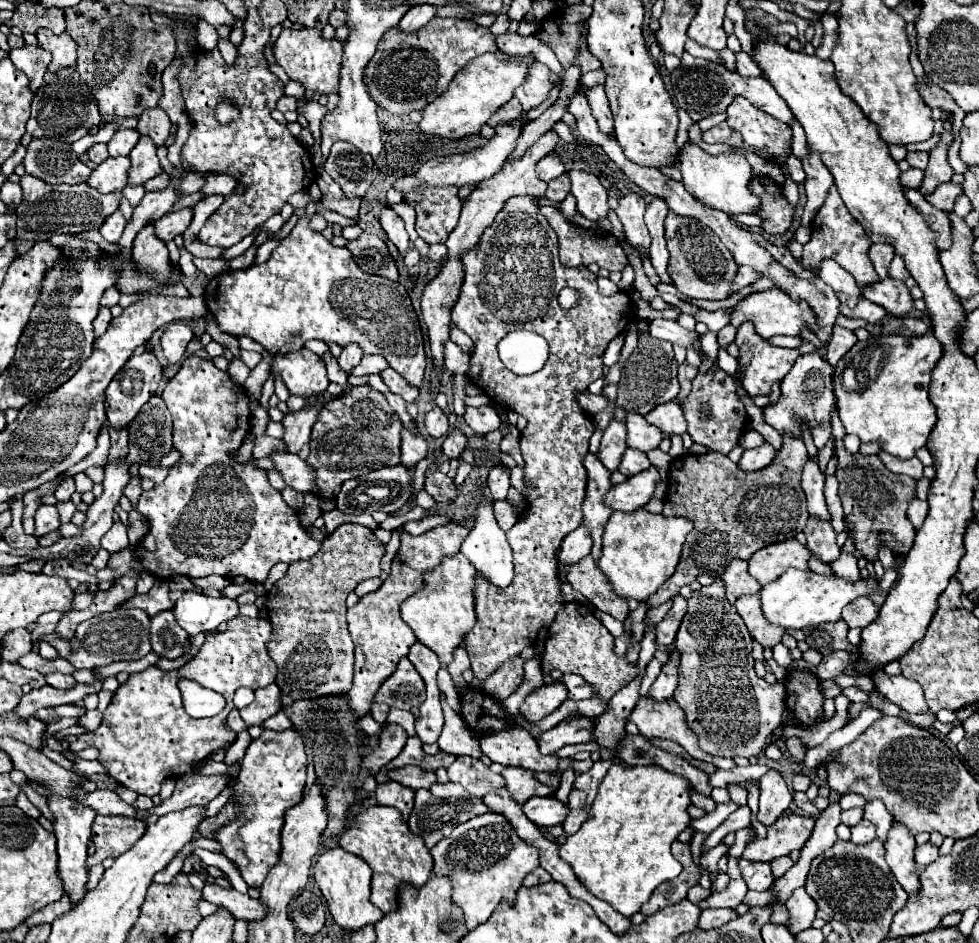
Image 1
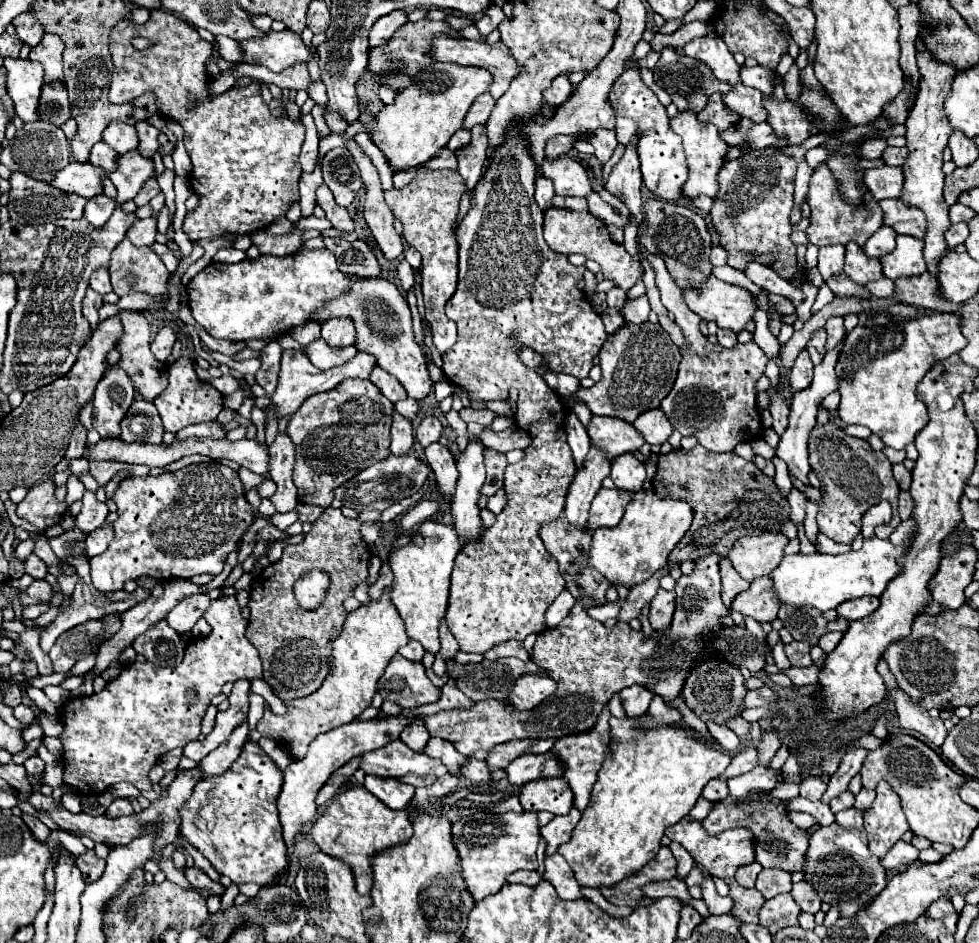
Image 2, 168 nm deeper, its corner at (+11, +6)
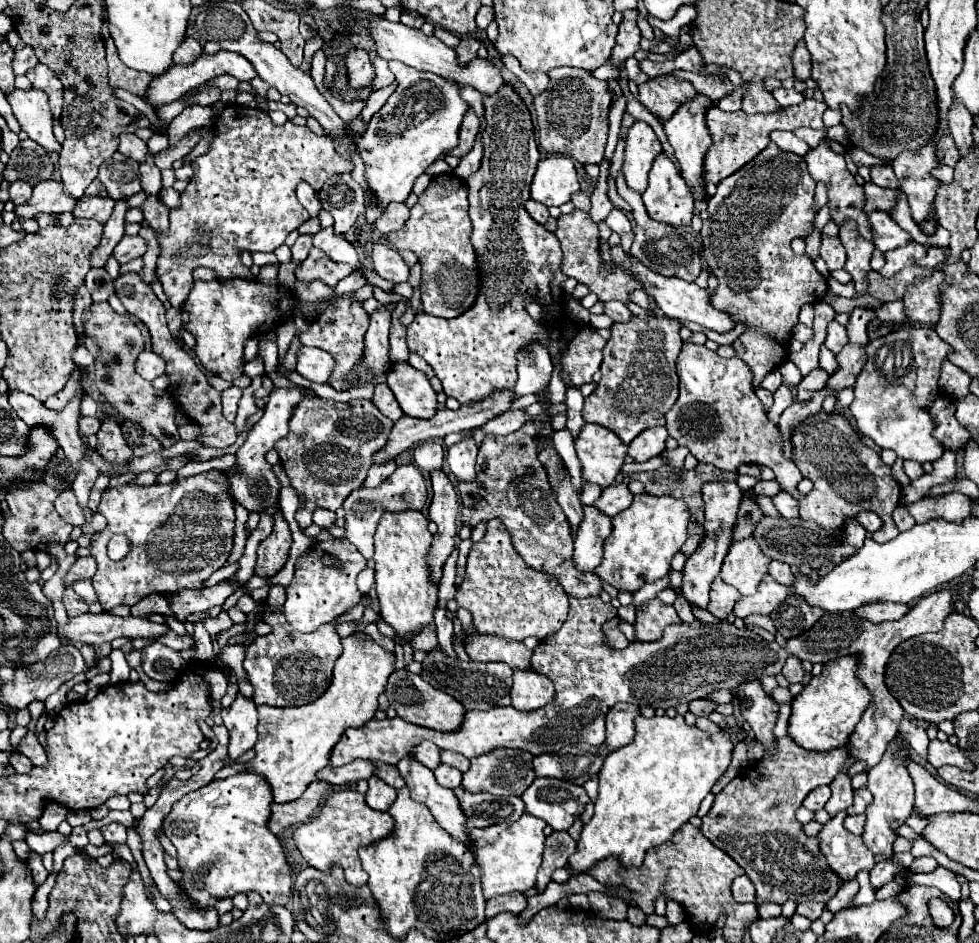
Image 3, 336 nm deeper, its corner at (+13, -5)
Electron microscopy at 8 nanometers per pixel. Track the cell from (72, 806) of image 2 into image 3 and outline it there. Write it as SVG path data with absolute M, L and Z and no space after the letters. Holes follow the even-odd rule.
M112 822L102 828L102 836L106 842L126 842L126 826Z

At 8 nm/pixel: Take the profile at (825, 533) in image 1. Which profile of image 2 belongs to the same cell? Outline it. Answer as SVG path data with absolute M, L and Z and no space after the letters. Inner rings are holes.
M792 489L790 495L788 495L788 503L792 507L792 515L790 515L790 521L794 525L802 523L804 521L804 509L806 509L806 497L804 493L800 493L798 489Z

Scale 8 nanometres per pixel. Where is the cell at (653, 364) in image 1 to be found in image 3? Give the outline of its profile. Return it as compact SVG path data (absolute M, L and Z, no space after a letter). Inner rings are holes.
M632 318L626 324L612 324L612 338L606 342L602 354L602 378L596 390L584 398L582 418L584 422L604 426L612 430L624 444L630 444L642 430L652 426L664 426L664 414L674 406L678 398L678 376L676 376L676 358L682 348L682 340L678 336L680 324L672 318L652 318L650 322L642 322L640 318Z

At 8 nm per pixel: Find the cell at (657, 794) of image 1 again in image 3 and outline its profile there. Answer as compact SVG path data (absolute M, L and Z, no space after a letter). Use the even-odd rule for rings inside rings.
M638 716L634 720L634 726L636 726L634 740L628 746L612 750L604 760L604 766L598 776L600 794L594 804L594 816L584 826L580 840L576 844L576 852L570 856L568 862L568 868L574 874L586 874L588 870L592 870L592 866L606 860L608 856L616 856L622 868L642 866L642 860L652 846L670 840L672 834L676 834L682 824L686 824L692 816L696 816L704 796L712 790L716 780L730 766L734 744L730 740L730 734L726 732L706 734L696 726L686 726L682 716L676 718Z

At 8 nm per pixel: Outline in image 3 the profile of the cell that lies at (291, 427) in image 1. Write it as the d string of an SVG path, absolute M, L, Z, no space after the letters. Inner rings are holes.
M276 502L274 516L274 528L268 538L264 538L258 546L258 562L256 562L256 574L258 576L274 576L288 560L288 552L292 546L292 532L288 528L288 522L280 510L280 502Z

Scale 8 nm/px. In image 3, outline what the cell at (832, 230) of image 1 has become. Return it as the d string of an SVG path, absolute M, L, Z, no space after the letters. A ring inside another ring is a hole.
M822 140L822 142L818 144L818 148L814 148L814 150L810 150L810 152L806 154L804 160L806 160L806 164L808 164L808 172L810 172L810 176L814 178L814 182L824 182L824 186L826 186L828 206L830 206L830 220L832 220L832 222L838 222L838 226L842 226L844 220L854 220L854 222L858 224L858 234L860 234L862 238L866 238L866 240L872 240L872 238L870 238L870 222L868 222L866 212L862 210L862 206L864 206L864 202L866 202L866 198L864 198L864 188L862 188L862 186L854 180L854 176L848 172L844 158L842 158L840 154L832 152L832 150L826 146L826 142Z

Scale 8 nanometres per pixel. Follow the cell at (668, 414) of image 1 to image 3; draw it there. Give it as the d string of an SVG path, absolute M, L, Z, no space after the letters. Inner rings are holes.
M654 426L650 430L644 430L634 442L628 446L628 454L636 462L646 462L654 456L660 456L666 450L666 440L668 440L668 430L664 426Z

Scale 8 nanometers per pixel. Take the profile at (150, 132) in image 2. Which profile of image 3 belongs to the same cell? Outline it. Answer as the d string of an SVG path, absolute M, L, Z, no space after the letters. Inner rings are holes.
M148 154L146 160L140 164L140 178L142 178L142 190L148 194L160 192L160 170L154 166L154 156Z

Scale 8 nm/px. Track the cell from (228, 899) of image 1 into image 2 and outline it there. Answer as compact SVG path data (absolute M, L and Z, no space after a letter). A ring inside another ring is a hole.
M184 867L184 875L186 875L186 879L194 885L194 887L206 887L206 889L214 889L218 895L222 895L224 893L224 887L220 885L220 883L214 883L214 881L210 881L210 877L202 871L202 869L198 869L198 867Z

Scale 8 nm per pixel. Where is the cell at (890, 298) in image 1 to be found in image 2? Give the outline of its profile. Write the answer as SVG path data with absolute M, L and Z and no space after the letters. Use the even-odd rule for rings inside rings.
M858 243L846 245L844 273L858 285L866 285L868 281L876 281L876 279L884 277L882 267L880 267L880 259L866 257L864 249Z

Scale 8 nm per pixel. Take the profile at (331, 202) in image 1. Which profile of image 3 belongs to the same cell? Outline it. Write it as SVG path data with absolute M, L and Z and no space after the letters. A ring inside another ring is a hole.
M332 226L320 230L318 234L314 234L312 242L314 242L316 248L320 248L322 252L326 252L334 262L350 264L354 270L360 266L360 258L356 254L354 246L342 234L336 234Z

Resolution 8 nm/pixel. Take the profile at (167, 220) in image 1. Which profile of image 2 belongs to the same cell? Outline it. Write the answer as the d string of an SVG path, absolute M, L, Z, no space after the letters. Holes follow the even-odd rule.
M148 217L148 219L134 221L134 225L128 229L126 237L132 239L134 245L152 245L156 233L158 233L156 231L156 221L152 217Z

